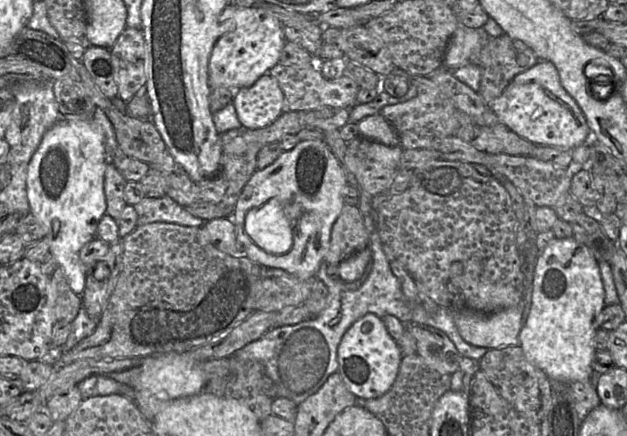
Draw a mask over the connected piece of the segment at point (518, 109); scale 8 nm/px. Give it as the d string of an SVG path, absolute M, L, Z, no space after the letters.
M539 61L514 77L489 108L509 130L535 145L573 150L594 136L580 107L561 85L558 70L550 61Z

